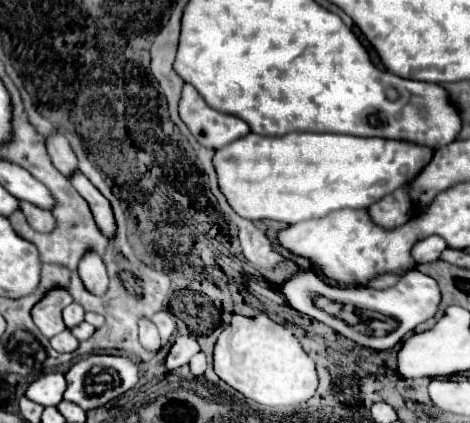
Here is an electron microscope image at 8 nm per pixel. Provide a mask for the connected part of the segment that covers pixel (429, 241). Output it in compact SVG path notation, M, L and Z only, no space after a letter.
M438 235L422 237L412 247L412 259L414 261L434 261L440 257L444 249L446 249L446 241L442 241L442 237Z

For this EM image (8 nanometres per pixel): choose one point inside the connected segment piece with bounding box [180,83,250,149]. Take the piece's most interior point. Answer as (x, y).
(214, 130)

